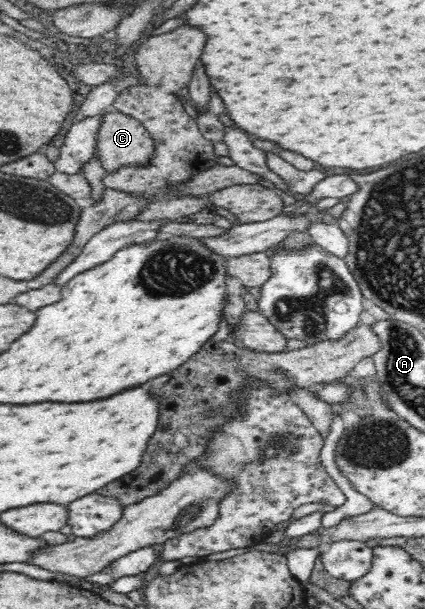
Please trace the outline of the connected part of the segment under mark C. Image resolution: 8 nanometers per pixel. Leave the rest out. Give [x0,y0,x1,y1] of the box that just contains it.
[96,108,155,172]

